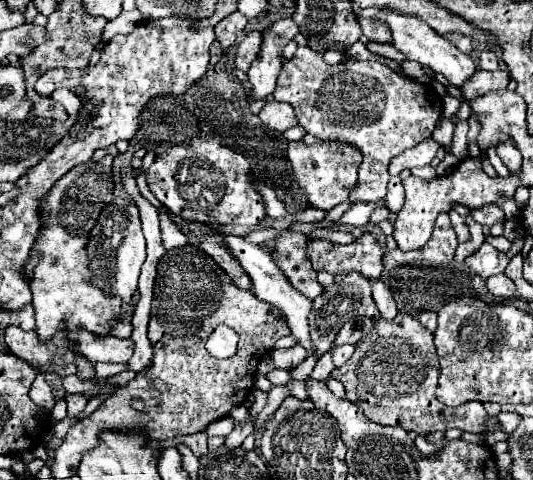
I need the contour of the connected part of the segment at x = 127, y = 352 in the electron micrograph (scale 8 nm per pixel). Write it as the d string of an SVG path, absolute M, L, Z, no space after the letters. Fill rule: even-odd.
M78 329L78 347L80 353L92 363L128 363L128 359L132 357L134 343L130 339L118 339L114 335L96 335Z

